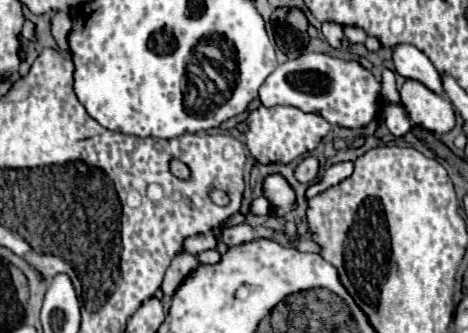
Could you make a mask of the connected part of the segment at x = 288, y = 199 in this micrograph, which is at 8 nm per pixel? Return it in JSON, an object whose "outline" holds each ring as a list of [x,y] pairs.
{"outline":[[[279,173],[267,175],[263,179],[263,197],[271,203],[271,209],[275,211],[275,215],[279,219],[283,219],[283,215],[287,215],[289,211],[293,211],[297,207],[293,187]]]}

